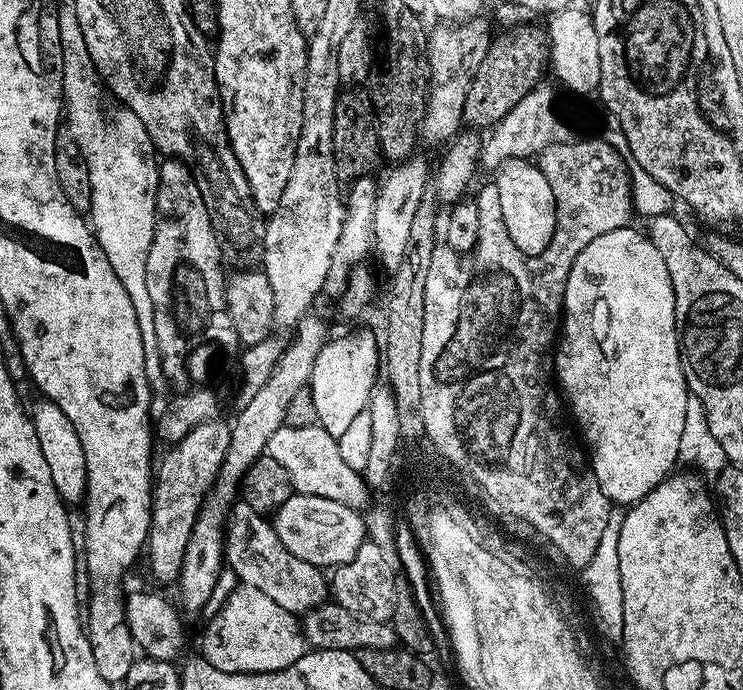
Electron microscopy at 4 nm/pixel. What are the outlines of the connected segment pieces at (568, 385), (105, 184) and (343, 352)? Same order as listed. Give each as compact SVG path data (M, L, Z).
M636 226L610 230L610 234L601 234L598 238L594 238L594 242L590 242L590 246L586 246L586 250L582 250L582 254L578 254L578 258L574 258L570 278L566 278L562 327L558 333L558 347L554 352L554 376L558 381L559 391L566 401L567 411L570 416L572 411L573 418L580 420L580 432L584 435L583 443L590 453L592 473L598 478L598 486L602 486L602 494L606 494L606 498L613 505L636 504L642 498L646 498L650 490L654 490L673 475L677 467L675 464L680 460L680 447L686 430L686 398L690 393L680 361L680 335L676 333L674 314L674 286L670 286L670 274L666 271L666 262L662 262L662 254L658 254L652 239L641 229L639 232Z
M65 10L59 13L59 17L60 43L64 45L66 126L78 142L86 158L86 166L90 166L90 227L102 254L106 254L106 262L110 262L114 274L118 274L118 282L122 282L126 294L130 294L130 302L134 302L138 330L142 330L146 382L153 393L160 394L166 388L166 381L160 365L158 338L154 334L154 306L150 306L150 290L146 290L146 258L156 229L156 195L160 181L158 153L138 114L123 106L117 107L117 112L109 116L104 113L104 100L100 97L102 84L92 64L76 13Z
M352 332L349 336L338 337L337 340L335 338L329 339L322 346L318 358L314 358L314 370L310 381L314 406L318 409L316 424L323 427L326 433L339 438L354 423L354 418L358 418L358 414L367 409L371 390L378 378L376 372L378 376L378 367L381 362L382 348L373 333L371 336L368 332Z

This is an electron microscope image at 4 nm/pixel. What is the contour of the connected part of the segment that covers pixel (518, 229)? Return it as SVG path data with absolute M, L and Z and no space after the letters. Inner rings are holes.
M511 158L502 162L500 168L496 169L494 183L498 190L498 206L502 210L502 222L506 226L506 234L510 234L510 242L514 242L514 246L518 246L518 250L522 250L522 254L527 256L542 254L542 250L546 250L556 229L554 190L550 190L546 174L542 174L531 159Z

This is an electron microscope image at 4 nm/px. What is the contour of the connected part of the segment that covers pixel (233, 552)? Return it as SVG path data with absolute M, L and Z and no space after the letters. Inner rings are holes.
M236 502L227 509L224 525L224 558L231 575L239 583L255 586L262 590L282 610L293 614L303 614L330 596L330 584L325 573L302 558L294 558L278 538L273 521L267 515L253 510L250 505Z

